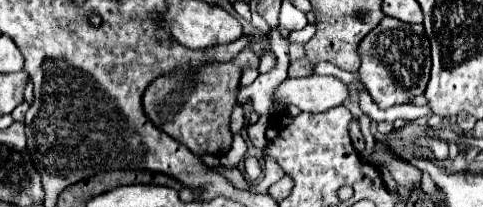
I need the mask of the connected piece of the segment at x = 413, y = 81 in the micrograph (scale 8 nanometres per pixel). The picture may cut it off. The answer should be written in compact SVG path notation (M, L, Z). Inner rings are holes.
M385 17L371 33L363 37L357 47L361 57L359 81L365 85L379 109L409 103L413 97L423 95L431 71L429 41L421 25L409 25L393 17Z

